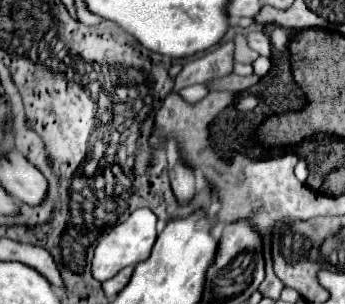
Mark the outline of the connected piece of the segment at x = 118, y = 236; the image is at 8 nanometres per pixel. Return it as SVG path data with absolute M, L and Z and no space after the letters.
M139 208L135 210L125 222L117 224L107 236L103 236L103 240L97 244L95 248L95 256L93 256L93 276L99 282L105 282L109 278L113 278L121 268L125 266L135 266L141 260L147 260L151 254L151 248L155 244L157 238L157 216L149 210L149 208Z

